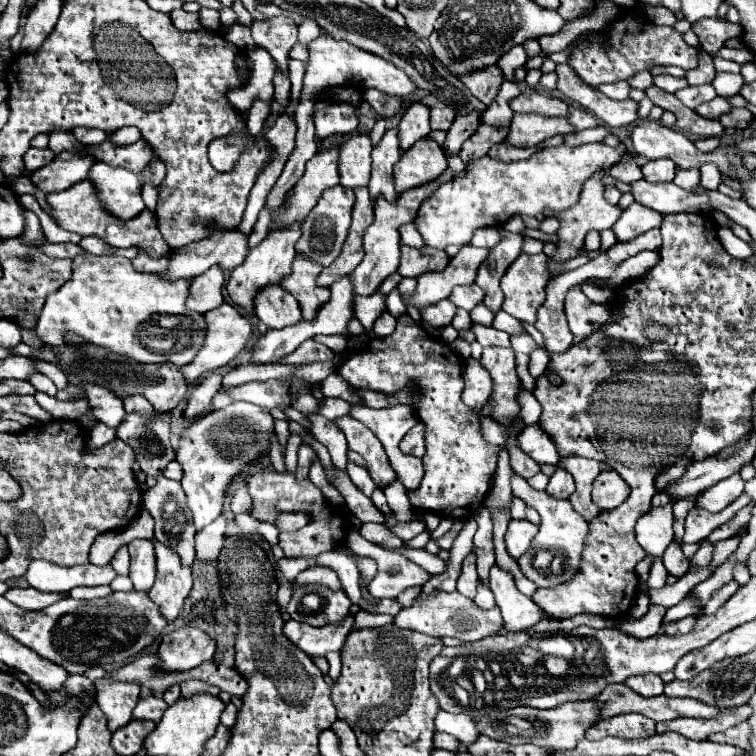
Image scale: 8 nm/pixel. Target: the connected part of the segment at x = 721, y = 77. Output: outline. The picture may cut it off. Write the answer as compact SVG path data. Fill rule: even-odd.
M718 72L712 86L716 88L718 96L734 96L742 88L742 74L728 74L728 72Z

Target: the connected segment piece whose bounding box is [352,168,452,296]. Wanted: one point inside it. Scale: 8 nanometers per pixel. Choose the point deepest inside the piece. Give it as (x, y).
(382, 242)

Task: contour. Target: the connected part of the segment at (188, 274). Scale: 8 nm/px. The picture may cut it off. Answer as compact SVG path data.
M240 230L216 232L206 240L174 250L170 268L164 276L168 280L178 278L192 280L194 276L204 274L214 264L220 264L224 270L234 270L236 266L242 264L246 254L248 254L248 234Z

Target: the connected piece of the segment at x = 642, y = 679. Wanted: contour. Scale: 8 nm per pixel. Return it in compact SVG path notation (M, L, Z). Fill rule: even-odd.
M644 674L644 676L630 676L630 680L624 682L628 688L634 692L650 698L650 696L660 696L664 692L664 682L658 674Z

